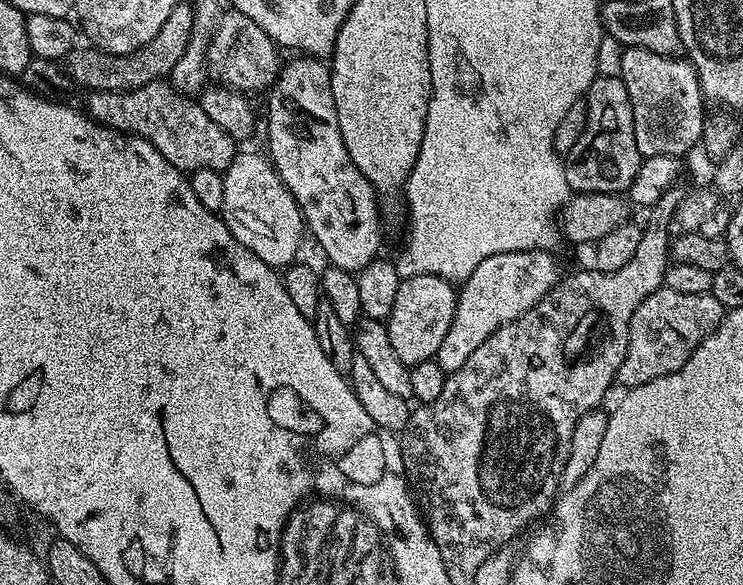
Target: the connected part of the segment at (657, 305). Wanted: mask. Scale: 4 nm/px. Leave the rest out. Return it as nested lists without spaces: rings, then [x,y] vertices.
[[[661,286],[654,294],[650,294],[643,300],[641,306],[631,316],[628,324],[628,340],[626,358],[619,366],[617,383],[622,384],[625,389],[637,388],[645,385],[646,382],[654,378],[664,377],[668,373],[676,373],[690,358],[690,354],[697,346],[715,331],[717,325],[721,323],[726,314],[726,309],[711,294],[681,294],[676,290],[670,290]]]

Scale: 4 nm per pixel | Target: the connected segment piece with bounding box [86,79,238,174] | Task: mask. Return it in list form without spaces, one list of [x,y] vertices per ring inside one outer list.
[[[163,79],[129,92],[89,91],[86,97],[87,115],[97,124],[112,128],[115,132],[149,140],[158,150],[158,154],[166,158],[166,162],[170,162],[185,174],[203,168],[223,173],[238,151],[237,141],[202,110],[199,102],[176,91],[171,83]]]

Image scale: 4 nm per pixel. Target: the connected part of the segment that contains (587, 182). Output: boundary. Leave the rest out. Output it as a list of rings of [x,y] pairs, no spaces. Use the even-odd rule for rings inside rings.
[[[597,75],[586,93],[586,130],[566,157],[564,173],[573,193],[611,192],[627,193],[642,161],[638,142],[634,138],[634,114],[630,94],[619,76]]]

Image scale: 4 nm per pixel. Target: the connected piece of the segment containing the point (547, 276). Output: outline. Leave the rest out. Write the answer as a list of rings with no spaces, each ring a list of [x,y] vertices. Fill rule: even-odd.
[[[548,250],[503,252],[478,262],[474,274],[459,285],[450,330],[446,330],[446,338],[442,338],[442,346],[438,346],[434,357],[444,373],[458,370],[458,366],[462,366],[462,362],[466,362],[494,330],[526,314],[526,310],[535,306],[560,281],[562,271],[552,254]]]

